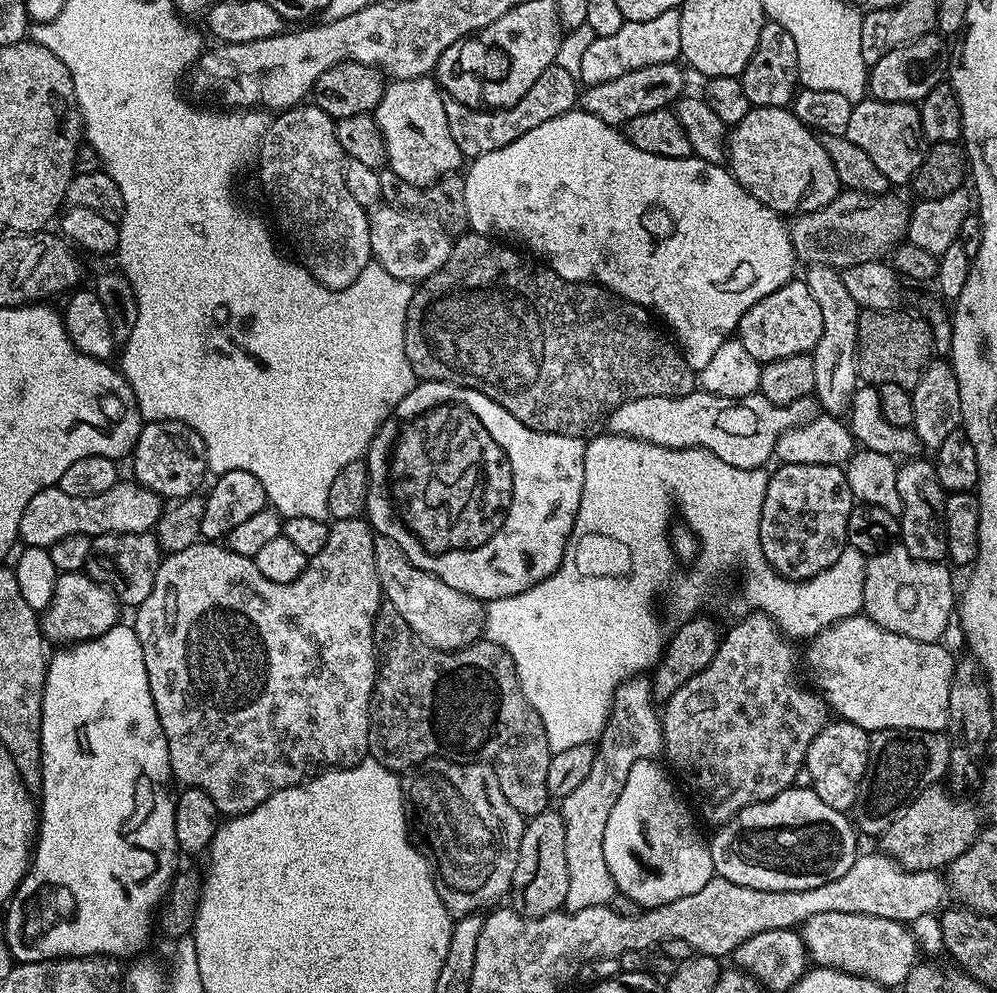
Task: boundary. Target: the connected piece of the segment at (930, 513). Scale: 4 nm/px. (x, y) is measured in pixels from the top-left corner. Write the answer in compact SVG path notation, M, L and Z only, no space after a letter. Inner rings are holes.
M908 458L897 467L898 494L902 498L899 543L915 560L943 561L948 555L946 546L946 495L938 482L936 465L931 459Z

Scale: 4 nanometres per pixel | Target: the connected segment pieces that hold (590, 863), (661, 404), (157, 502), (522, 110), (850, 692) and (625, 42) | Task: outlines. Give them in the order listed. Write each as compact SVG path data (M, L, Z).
M651 679L627 680L612 699L608 725L598 741L596 761L594 766L590 766L590 774L586 774L586 782L582 782L574 794L563 797L562 815L566 826L566 859L569 866L569 889L563 907L567 911L608 906L618 894L610 866L606 866L606 854L602 854L602 838L606 834L606 818L610 818L610 810L614 810L614 802L618 802L622 786L626 786L630 766L639 760L659 757L664 751L664 725L661 713L655 706Z
M697 390L674 398L628 400L612 411L606 421L606 428L609 433L618 436L629 436L635 440L645 440L667 448L708 448L710 454L718 454L718 458L722 458L722 462L730 462L730 466L764 468L767 460L773 459L778 438L782 438L782 434L786 434L791 428L797 428L807 420L813 420L817 415L818 404L812 396L798 398L798 402L790 402L790 406L774 406L774 402L759 394L744 396L741 400L731 400Z
M117 482L106 494L90 498L74 498L59 486L43 488L22 510L20 540L30 548L49 549L54 542L79 532L93 538L107 532L152 532L160 521L161 511L161 497L135 482Z
M553 66L542 70L538 82L526 90L526 94L517 104L508 108L471 108L462 102L445 99L446 122L450 122L450 135L458 142L461 157L475 158L482 154L490 154L494 150L502 150L502 146L510 146L522 134L534 130L534 126L542 126L542 122L550 122L550 118L558 118L562 114L573 111L578 104L578 80L561 66Z
M861 614L823 628L807 644L808 649L805 652L803 649L802 660L808 663L808 672L813 680L811 683L839 719L849 720L869 734L887 728L909 728L923 732L944 732L947 729L954 656L943 648L943 643L927 644L894 634Z
M680 9L666 10L666 14L658 14L658 18L649 20L629 20L622 26L622 30L615 34L598 36L589 41L580 56L580 72L578 71L579 83L584 86L610 82L610 78L618 78L642 66L671 64L680 56L682 42Z

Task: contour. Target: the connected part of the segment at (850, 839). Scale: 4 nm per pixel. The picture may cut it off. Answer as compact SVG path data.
M793 786L766 802L746 806L746 810L739 812L734 819L715 829L716 837L711 837L710 847L712 867L719 879L771 892L814 890L814 886L826 886L826 882L834 882L850 870L858 855L858 832L853 821L845 813L834 810L834 806L826 806L826 802L822 802L811 787L800 787Z

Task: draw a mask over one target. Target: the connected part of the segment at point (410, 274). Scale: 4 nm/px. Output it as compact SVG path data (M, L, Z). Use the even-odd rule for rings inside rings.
M385 203L373 207L368 212L368 229L375 263L384 268L386 274L394 274L394 278L399 280L425 280L427 276L434 275L452 253L454 240L448 229L431 216L425 216L422 212L411 212L409 208L393 208Z

